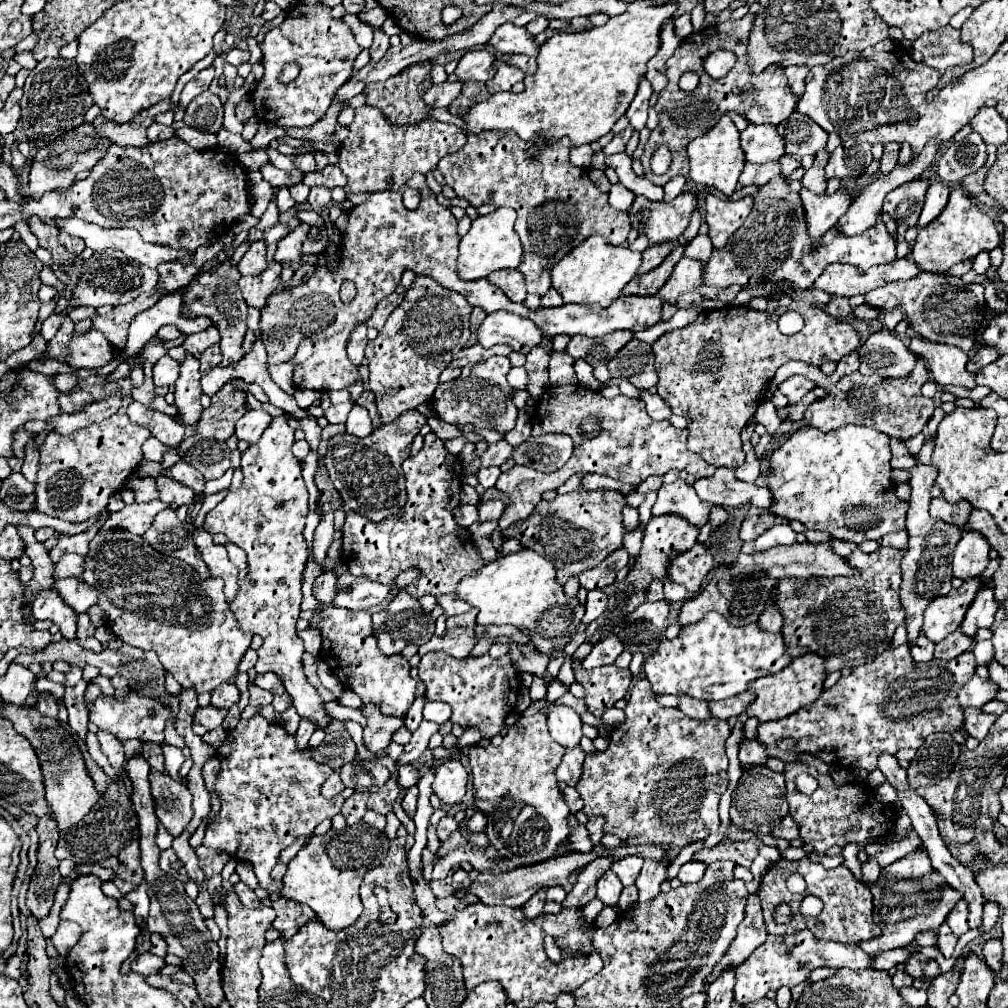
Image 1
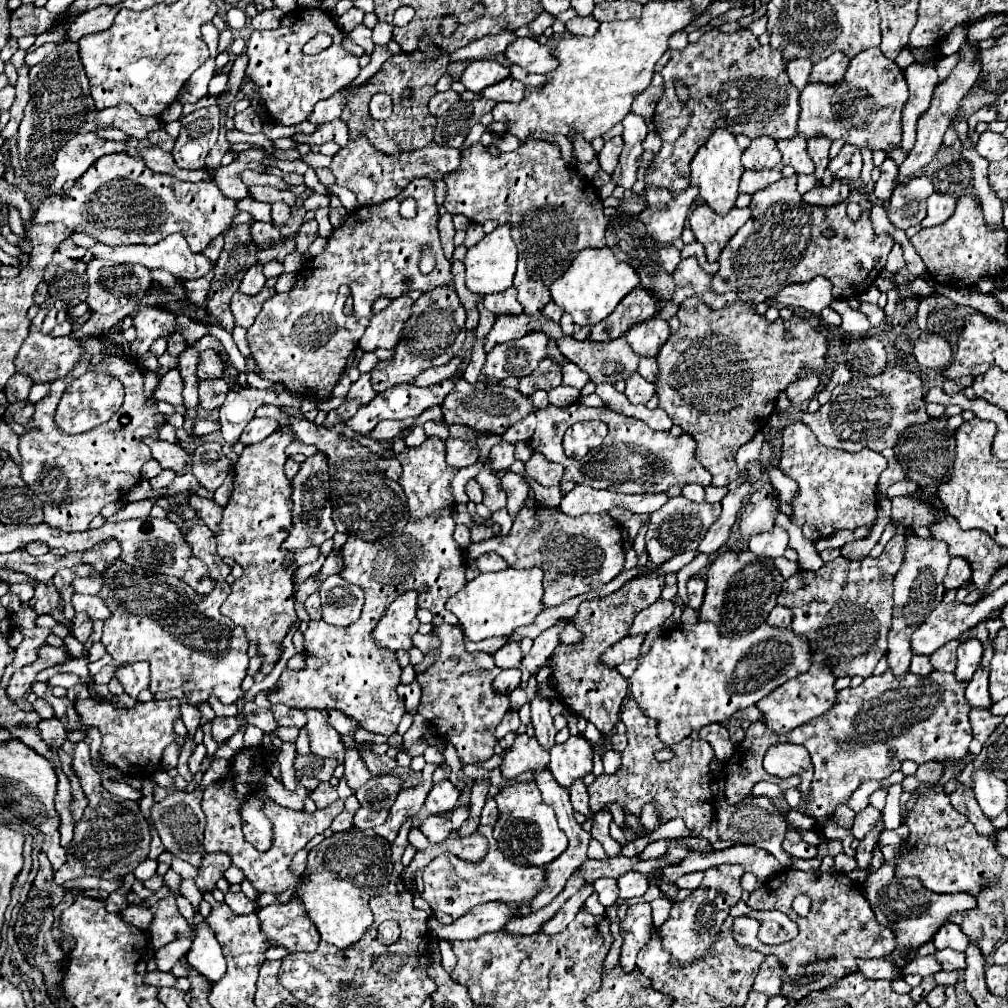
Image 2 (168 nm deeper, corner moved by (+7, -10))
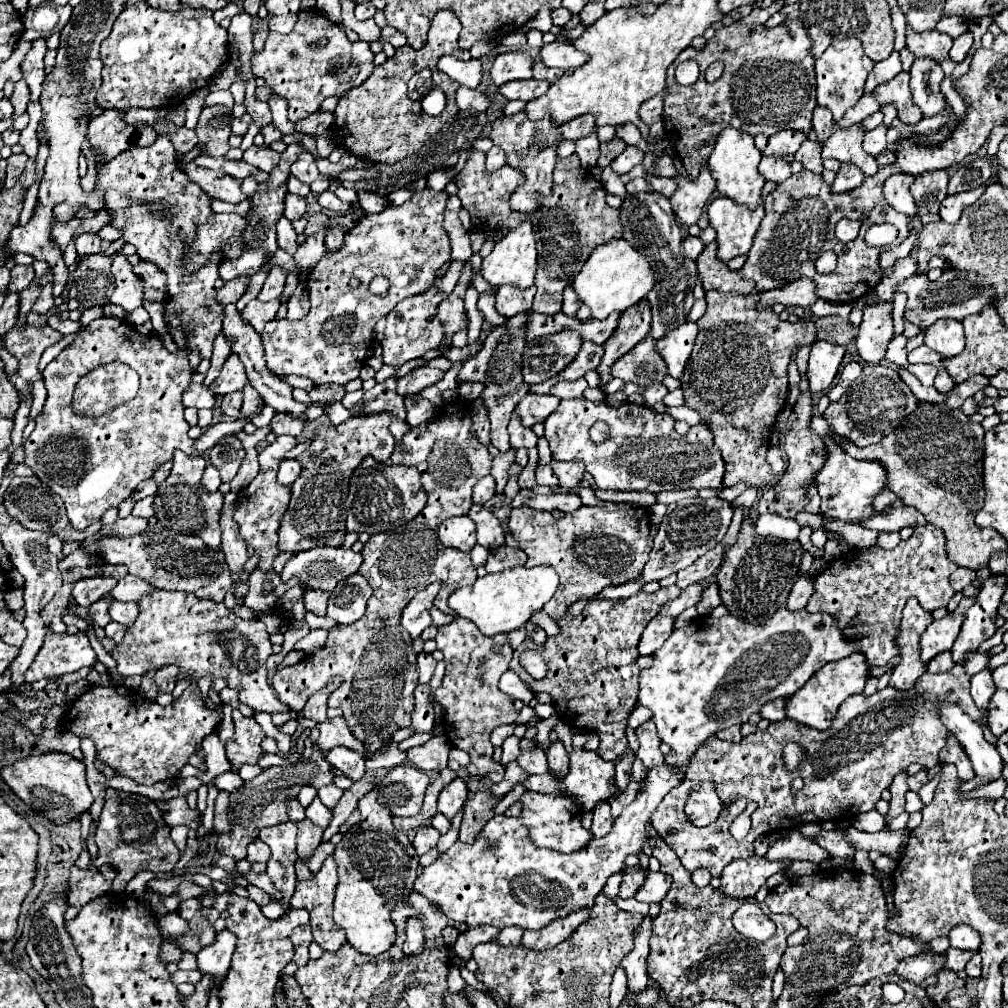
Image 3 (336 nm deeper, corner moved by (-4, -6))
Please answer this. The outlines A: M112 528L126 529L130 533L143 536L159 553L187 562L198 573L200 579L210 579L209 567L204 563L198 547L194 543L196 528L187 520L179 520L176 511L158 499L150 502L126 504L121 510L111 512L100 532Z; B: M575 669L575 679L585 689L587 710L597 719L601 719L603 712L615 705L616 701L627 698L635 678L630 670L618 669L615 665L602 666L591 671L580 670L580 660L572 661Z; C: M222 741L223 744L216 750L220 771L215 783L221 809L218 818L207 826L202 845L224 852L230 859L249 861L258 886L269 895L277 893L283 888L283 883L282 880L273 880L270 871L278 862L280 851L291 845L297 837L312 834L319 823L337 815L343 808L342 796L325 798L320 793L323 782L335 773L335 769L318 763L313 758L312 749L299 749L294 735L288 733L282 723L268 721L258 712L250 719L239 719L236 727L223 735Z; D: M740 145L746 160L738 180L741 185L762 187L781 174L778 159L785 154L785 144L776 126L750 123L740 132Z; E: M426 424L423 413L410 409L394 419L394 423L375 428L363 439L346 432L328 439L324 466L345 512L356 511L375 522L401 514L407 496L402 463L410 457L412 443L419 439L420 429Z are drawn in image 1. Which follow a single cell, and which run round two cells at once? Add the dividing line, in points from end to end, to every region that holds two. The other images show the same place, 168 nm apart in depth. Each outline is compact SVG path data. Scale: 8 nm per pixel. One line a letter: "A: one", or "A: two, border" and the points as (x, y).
A: two, border (167, 505), (154, 517), (142, 535)
B: one
C: one
D: two, border (777, 160), (762, 163), (746, 162)
E: one

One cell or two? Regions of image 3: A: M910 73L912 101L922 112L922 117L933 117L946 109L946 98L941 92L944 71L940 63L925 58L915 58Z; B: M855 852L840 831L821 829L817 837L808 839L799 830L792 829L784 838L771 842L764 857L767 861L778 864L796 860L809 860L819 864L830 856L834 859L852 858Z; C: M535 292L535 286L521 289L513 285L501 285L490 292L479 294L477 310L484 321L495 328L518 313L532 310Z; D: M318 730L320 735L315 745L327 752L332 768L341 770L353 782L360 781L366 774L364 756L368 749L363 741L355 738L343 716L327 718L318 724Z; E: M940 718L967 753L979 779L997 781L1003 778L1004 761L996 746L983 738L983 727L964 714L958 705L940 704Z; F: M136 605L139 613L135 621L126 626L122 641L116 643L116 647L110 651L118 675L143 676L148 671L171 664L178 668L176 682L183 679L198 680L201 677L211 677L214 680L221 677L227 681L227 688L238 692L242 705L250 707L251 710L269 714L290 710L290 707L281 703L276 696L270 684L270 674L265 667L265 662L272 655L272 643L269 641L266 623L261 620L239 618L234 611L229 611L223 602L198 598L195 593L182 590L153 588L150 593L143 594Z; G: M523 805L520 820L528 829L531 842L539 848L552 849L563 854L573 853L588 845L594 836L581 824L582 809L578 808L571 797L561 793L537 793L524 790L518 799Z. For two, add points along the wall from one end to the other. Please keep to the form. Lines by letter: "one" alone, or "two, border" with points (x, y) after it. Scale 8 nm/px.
A: one
B: two, border (810, 840), (820, 847), (830, 855)
C: two, border (495, 289), (495, 309), (507, 320)
D: two, border (327, 751), (333, 746), (341, 745), (364, 755)
E: one
F: one
G: one

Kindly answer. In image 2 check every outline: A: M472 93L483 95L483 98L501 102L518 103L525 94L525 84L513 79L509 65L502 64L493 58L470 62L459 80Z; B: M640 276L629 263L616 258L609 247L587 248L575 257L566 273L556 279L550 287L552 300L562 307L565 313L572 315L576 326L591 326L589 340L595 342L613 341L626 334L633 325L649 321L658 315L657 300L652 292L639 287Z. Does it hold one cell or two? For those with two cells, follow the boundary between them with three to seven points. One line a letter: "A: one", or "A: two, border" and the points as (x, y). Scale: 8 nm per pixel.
A: two, border (510, 76), (486, 86), (480, 92)
B: two, border (638, 287), (636, 286), (602, 320), (591, 326)

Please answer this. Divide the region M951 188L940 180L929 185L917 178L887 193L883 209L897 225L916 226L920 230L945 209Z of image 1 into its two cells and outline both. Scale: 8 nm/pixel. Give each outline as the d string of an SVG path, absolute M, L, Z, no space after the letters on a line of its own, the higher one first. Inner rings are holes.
M921 178L896 187L885 197L884 212L897 225L916 226L929 187L930 185Z
M940 180L933 182L930 187L927 188L925 202L919 220L917 220L916 223L916 227L918 227L919 230L926 227L929 223L934 222L935 218L938 218L939 213L945 209L951 188L952 185L940 182Z

